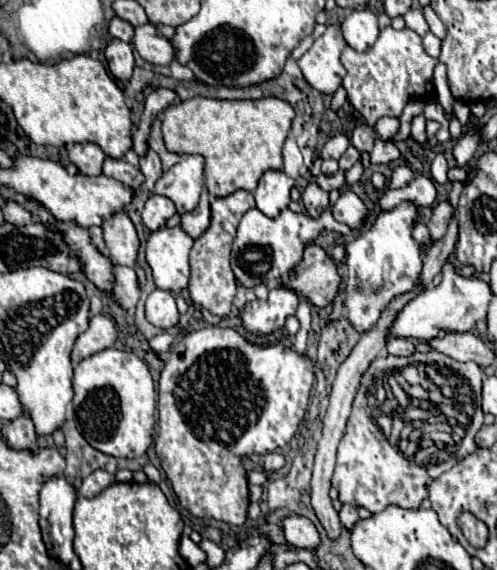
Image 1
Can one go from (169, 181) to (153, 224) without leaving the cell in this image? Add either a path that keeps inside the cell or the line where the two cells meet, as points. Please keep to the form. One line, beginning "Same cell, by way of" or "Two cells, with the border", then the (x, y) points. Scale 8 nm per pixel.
Two cells, with the border (153, 194), (164, 195), (164, 197), (168, 197), (168, 199), (171, 199), (171, 201), (176, 205), (178, 214)

